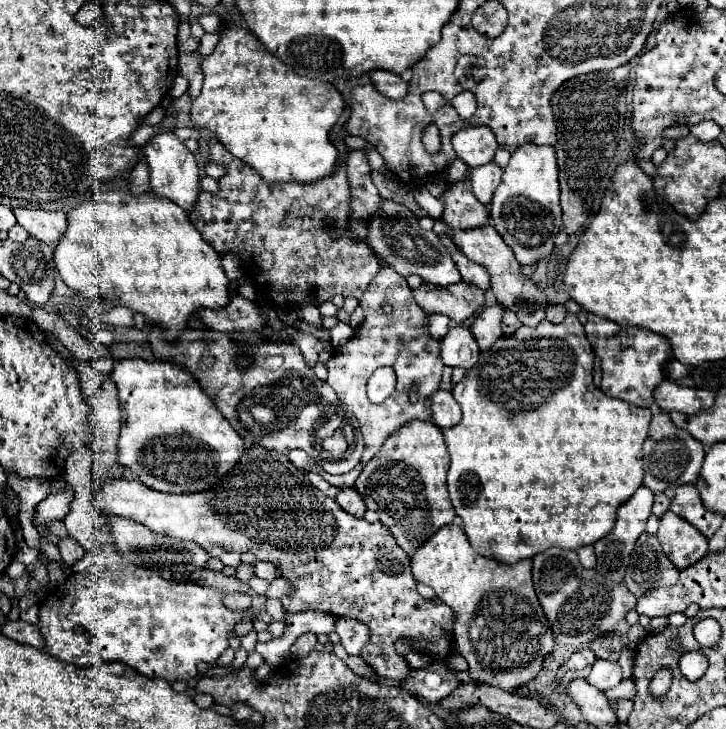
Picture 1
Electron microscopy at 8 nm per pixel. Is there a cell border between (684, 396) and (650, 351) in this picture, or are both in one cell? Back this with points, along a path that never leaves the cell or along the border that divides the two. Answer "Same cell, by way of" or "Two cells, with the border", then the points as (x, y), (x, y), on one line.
Two cells, with the border (654, 403), (654, 391), (656, 390), (656, 387), (660, 385), (660, 383), (662, 383), (662, 381), (666, 377)

